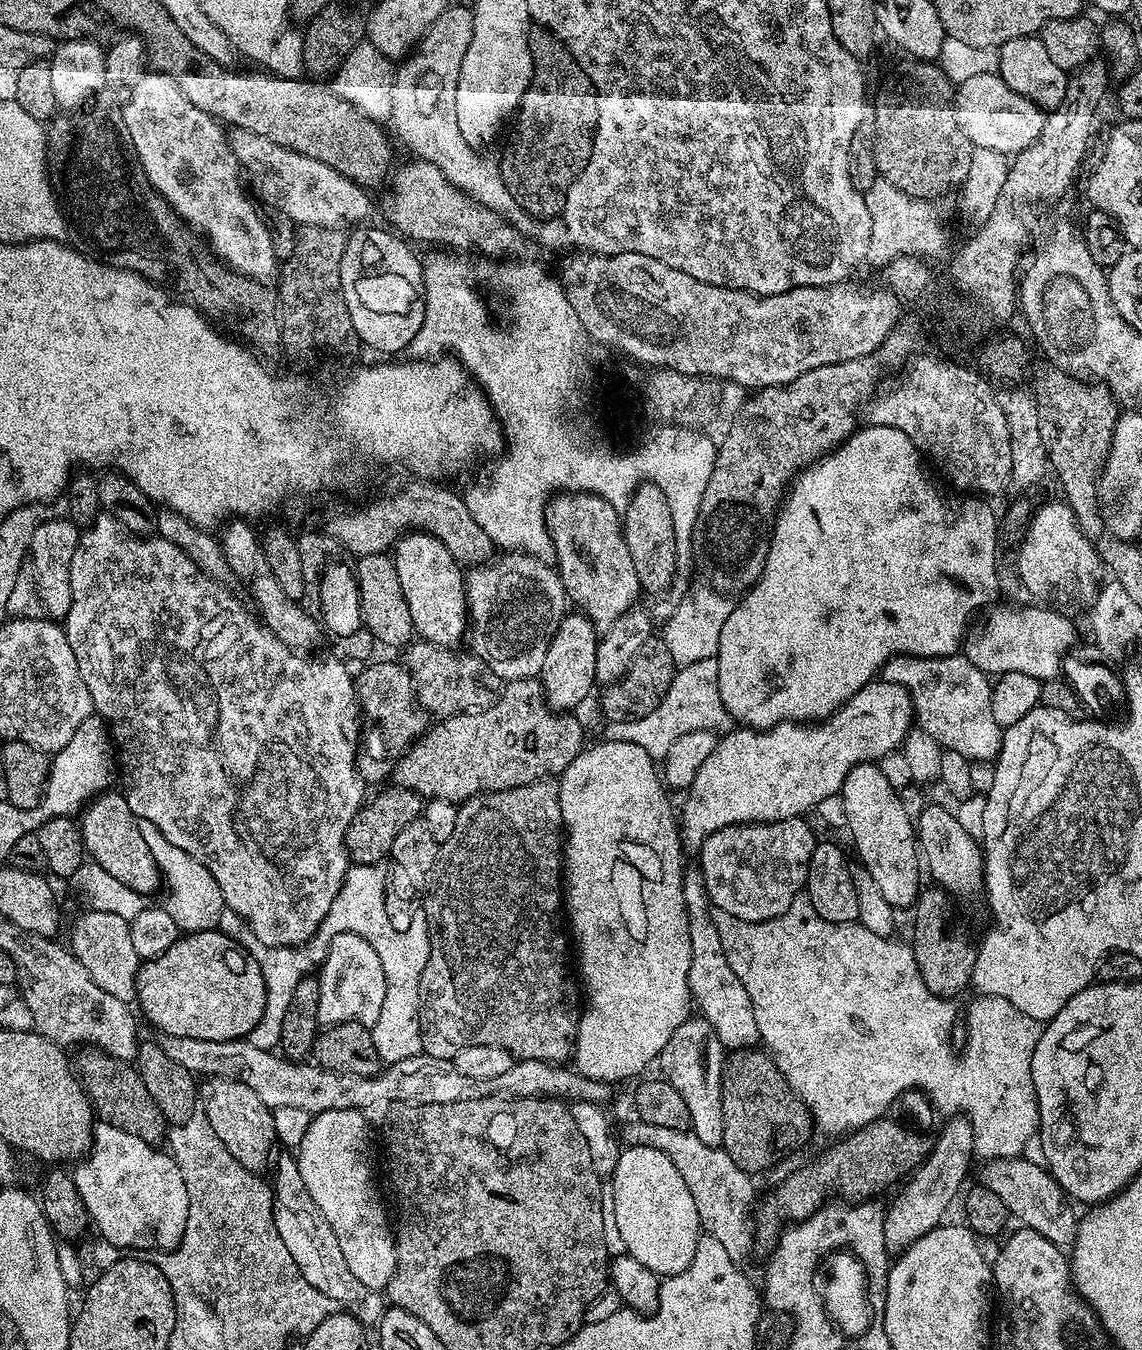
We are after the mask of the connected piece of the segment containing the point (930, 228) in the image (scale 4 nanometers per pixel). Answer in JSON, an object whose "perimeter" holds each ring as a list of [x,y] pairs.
{"perimeter":[[[877,179],[876,184],[870,186],[864,197],[866,206],[870,210],[870,246],[868,247],[869,265],[873,264],[877,270],[883,269],[895,256],[940,256],[948,244],[948,236],[944,233],[944,224],[938,213],[932,209],[933,205],[927,200],[919,200],[894,186],[888,180]]]}

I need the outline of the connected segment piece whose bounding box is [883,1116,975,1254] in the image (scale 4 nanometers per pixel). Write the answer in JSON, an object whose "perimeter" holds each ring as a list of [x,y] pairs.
{"perimeter":[[[963,1116],[949,1117],[937,1140],[933,1141],[927,1159],[903,1183],[900,1194],[888,1204],[883,1220],[883,1240],[887,1253],[899,1254],[922,1234],[939,1227],[948,1206],[963,1189],[963,1182],[974,1158],[972,1124]]]}

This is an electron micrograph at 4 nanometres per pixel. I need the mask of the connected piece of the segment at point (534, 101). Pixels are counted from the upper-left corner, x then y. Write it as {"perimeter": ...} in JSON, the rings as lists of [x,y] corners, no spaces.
{"perimeter":[[[529,27],[528,45],[532,59],[532,81],[514,116],[516,136],[509,138],[504,153],[498,156],[498,167],[516,205],[529,217],[550,220],[563,213],[566,194],[592,153],[592,140],[596,137],[598,122],[598,98],[596,87],[582,66],[578,66],[576,59],[567,53],[567,49],[547,28]]]}

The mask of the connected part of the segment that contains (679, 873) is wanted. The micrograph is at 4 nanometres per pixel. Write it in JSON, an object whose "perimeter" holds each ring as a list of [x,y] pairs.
{"perimeter":[[[605,739],[599,743],[581,748],[558,777],[564,819],[562,904],[574,941],[574,956],[580,959],[578,976],[586,997],[570,1060],[586,1078],[612,1086],[615,1080],[639,1077],[639,1072],[659,1057],[670,1042],[670,1034],[690,1019],[688,1004],[690,1008],[693,999],[688,985],[688,911],[682,898],[686,863],[677,813],[672,813],[657,761],[641,746]]]}

